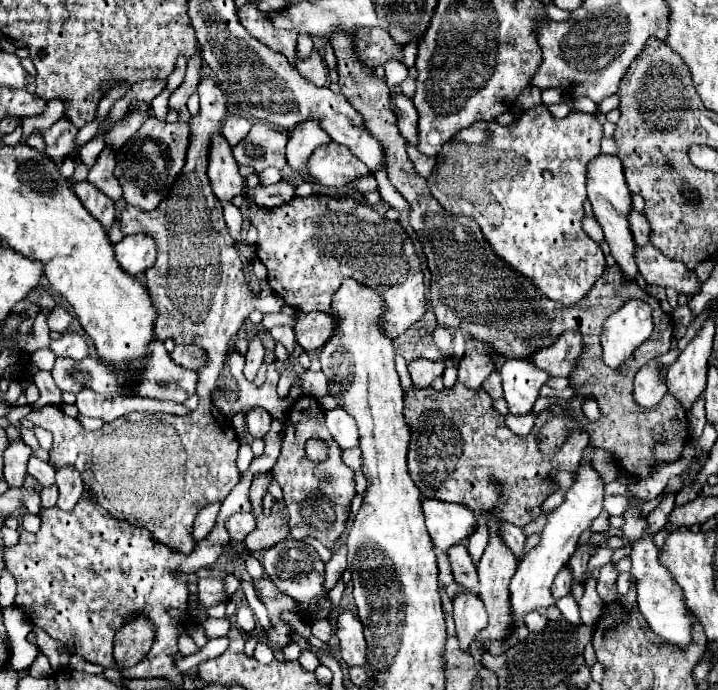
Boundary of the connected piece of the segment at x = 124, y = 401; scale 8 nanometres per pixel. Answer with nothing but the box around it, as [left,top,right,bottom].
[77,388,187,422]

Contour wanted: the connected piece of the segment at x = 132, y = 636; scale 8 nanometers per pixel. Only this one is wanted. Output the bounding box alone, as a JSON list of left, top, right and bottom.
[115,616,155,668]

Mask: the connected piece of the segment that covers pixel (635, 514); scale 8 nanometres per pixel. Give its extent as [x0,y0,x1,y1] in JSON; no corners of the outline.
[623,508,647,542]

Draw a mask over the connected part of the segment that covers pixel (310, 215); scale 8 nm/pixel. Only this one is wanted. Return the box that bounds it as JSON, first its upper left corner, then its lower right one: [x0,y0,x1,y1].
[249,196,425,340]

